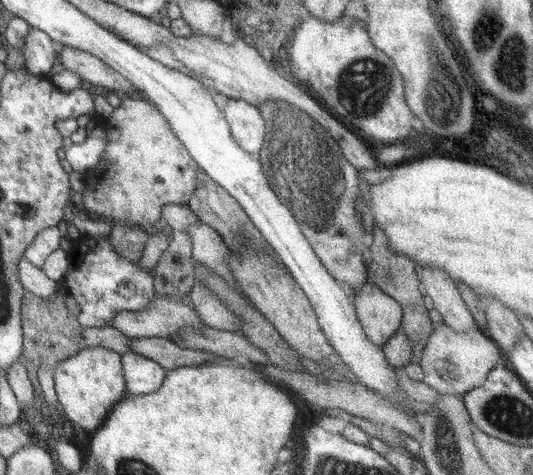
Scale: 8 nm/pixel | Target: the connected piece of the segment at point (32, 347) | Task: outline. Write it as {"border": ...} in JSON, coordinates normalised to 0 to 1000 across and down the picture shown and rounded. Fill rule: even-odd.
{"border":[[[114,594],[113,604],[103,619],[107,627],[101,636],[69,627],[56,615],[47,617],[45,636],[41,636],[41,648],[45,648],[45,665],[41,665],[43,745],[53,752],[53,766],[64,766],[69,773],[75,766],[86,766],[99,779],[113,758],[139,749],[159,731],[154,688],[128,655],[124,640],[116,636],[126,619]]]}

